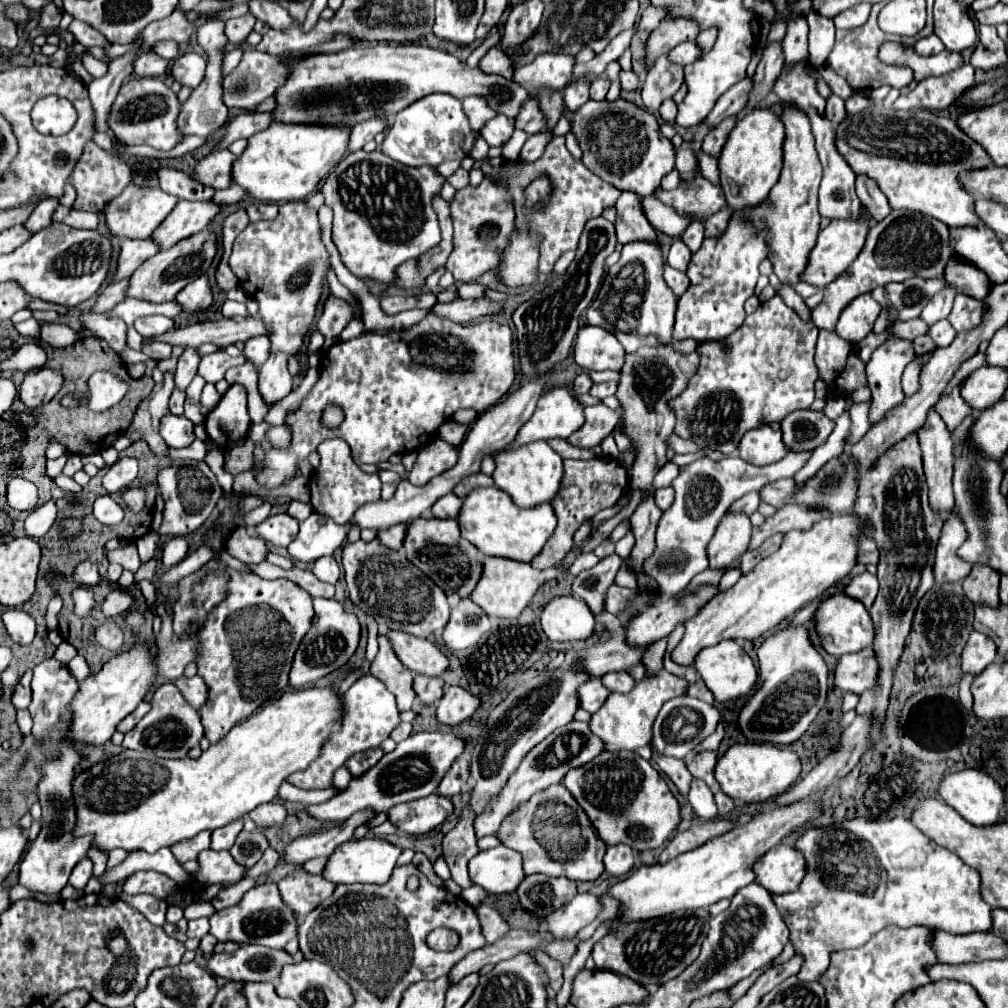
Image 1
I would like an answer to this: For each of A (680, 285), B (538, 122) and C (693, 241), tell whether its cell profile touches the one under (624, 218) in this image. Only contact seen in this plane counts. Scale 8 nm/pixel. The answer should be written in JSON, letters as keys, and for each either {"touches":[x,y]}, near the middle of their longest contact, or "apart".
{"A":"apart","B":"apart","C":"apart"}

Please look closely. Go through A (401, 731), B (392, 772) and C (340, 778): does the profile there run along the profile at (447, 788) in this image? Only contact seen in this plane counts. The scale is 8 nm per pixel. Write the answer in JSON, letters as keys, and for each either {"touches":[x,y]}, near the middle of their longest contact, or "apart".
{"A":"apart","B":{"touches":[447,771]},"C":"apart"}

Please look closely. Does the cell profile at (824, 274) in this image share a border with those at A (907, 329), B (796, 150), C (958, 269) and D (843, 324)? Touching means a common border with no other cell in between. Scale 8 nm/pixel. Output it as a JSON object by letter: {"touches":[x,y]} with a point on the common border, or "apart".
{"A":"apart","B":{"touches":[809,255]},"C":"apart","D":"apart"}

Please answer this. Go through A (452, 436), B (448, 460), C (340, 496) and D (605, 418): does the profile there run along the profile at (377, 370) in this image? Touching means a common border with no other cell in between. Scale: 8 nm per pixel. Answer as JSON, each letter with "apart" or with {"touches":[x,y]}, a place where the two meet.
{"A":{"touches":[440,426]},"B":{"touches":[426,442]},"C":{"touches":[343,440]},"D":"apart"}

